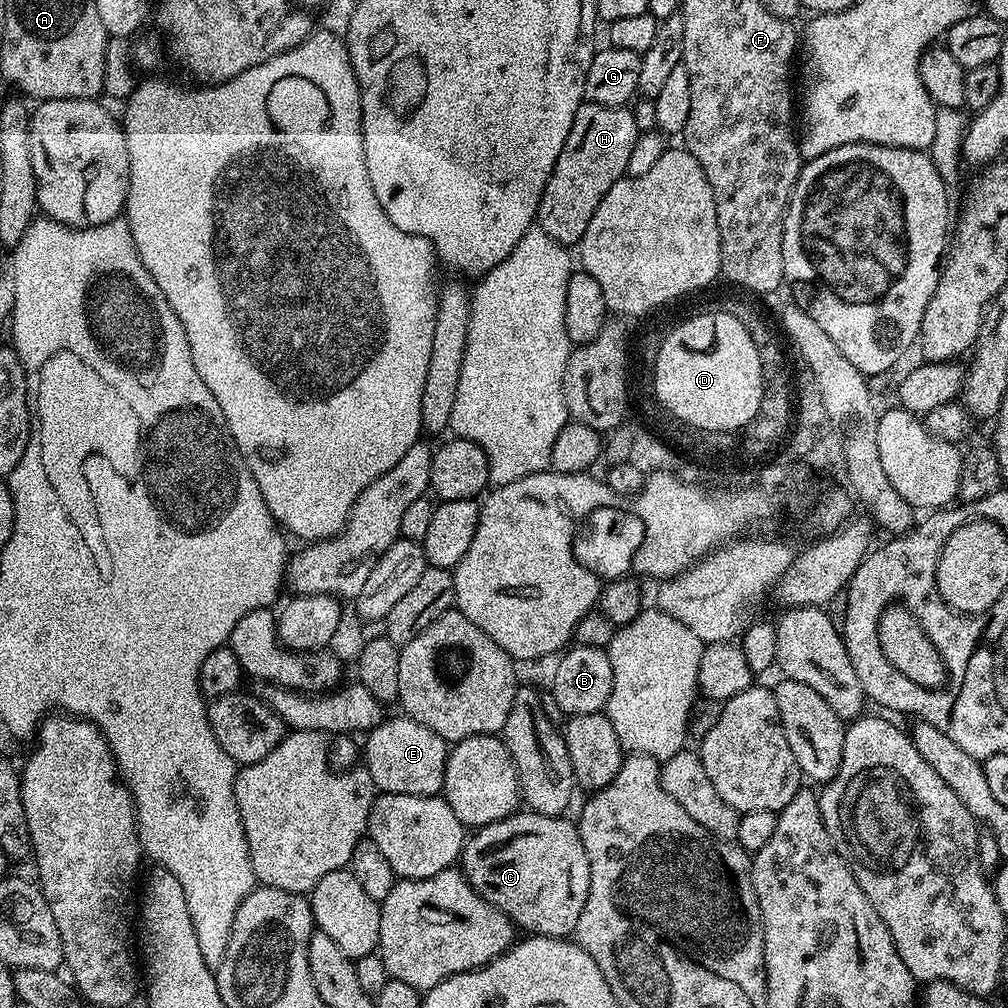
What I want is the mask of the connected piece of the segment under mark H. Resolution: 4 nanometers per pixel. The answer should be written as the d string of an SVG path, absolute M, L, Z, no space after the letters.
M587 102L581 104L578 114L574 114L574 126L570 126L570 134L566 134L566 146L562 146L562 154L558 154L558 162L542 190L535 218L538 227L546 230L546 234L550 234L550 238L559 244L579 245L582 234L586 234L586 226L590 226L590 218L594 218L594 210L598 210L598 202L602 202L610 186L614 186L614 182L618 182L627 173L630 150L634 150L634 142L640 134L631 107L611 108Z

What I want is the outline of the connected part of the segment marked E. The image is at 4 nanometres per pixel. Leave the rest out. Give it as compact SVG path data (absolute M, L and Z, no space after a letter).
M403 714L391 716L381 720L380 725L367 733L362 740L362 764L370 774L373 788L381 793L389 792L390 794L437 795L444 786L449 745L438 734L434 734L434 730L414 722L410 717Z

